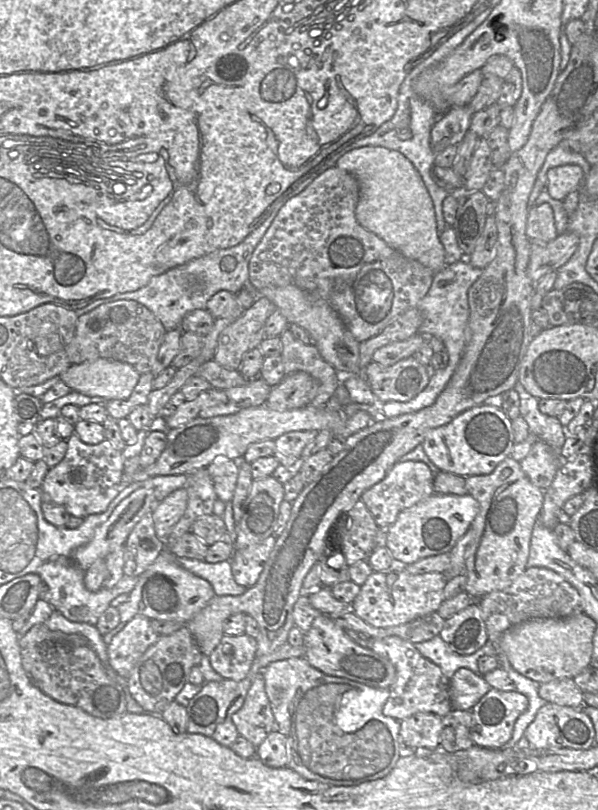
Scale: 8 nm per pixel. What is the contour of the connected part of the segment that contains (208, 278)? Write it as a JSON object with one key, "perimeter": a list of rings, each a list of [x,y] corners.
{"perimeter":[[[267,218],[239,244],[214,251],[173,267],[153,277],[147,285],[138,290],[102,298],[73,311],[80,316],[112,301],[132,300],[149,309],[167,331],[180,329],[186,314],[193,310],[205,310],[209,299],[218,291],[225,290],[236,294],[241,289],[247,288],[255,292],[249,284],[249,261],[272,222]]]}

